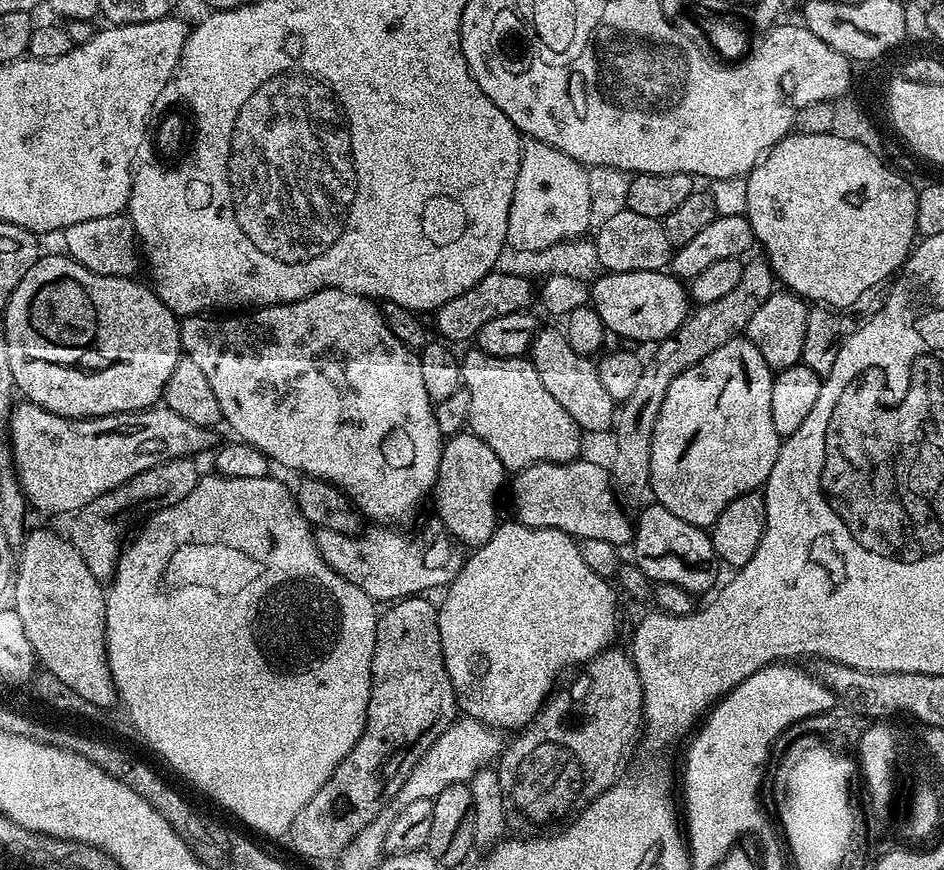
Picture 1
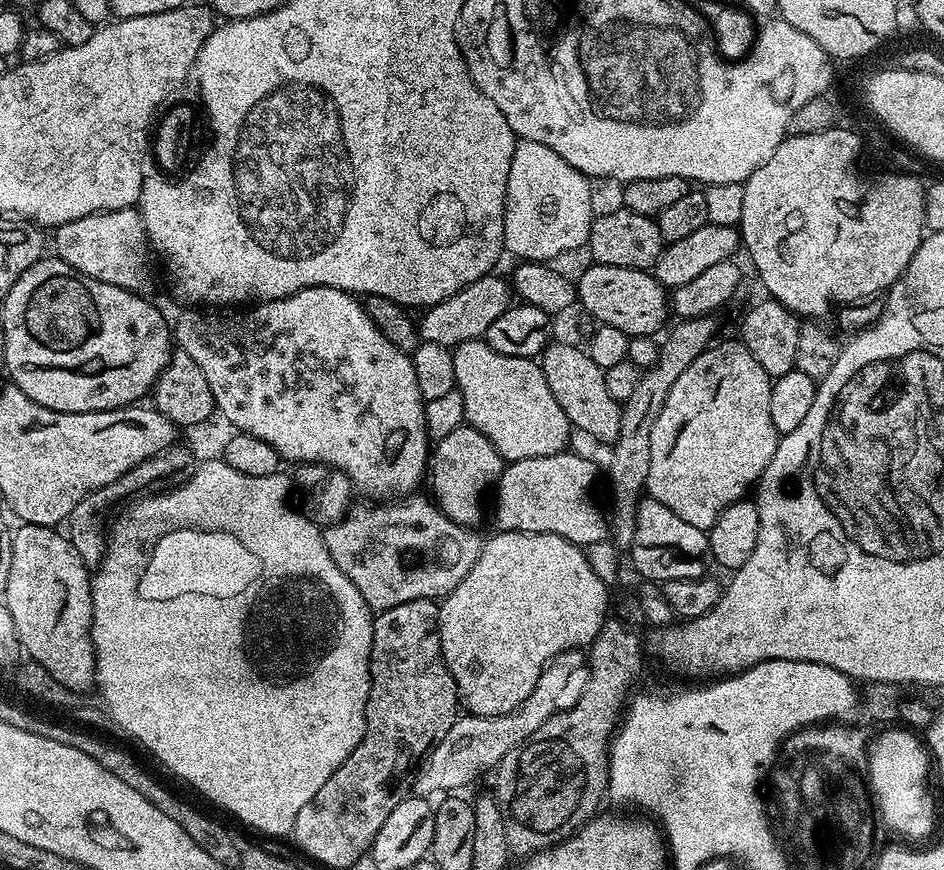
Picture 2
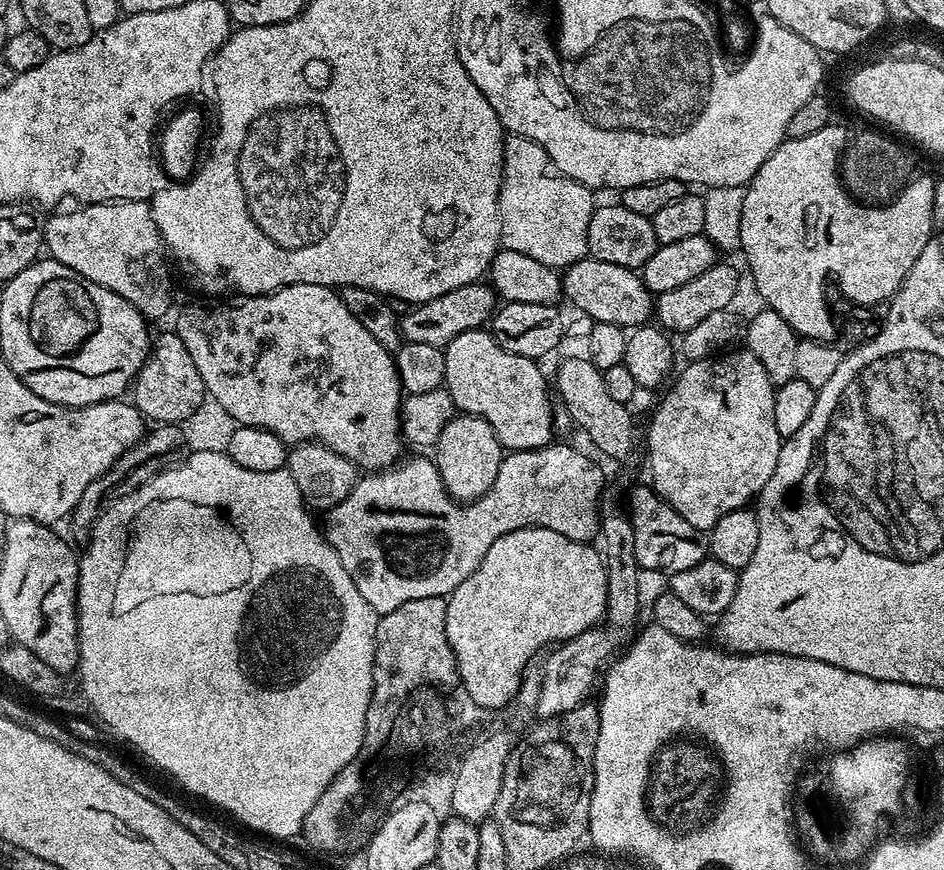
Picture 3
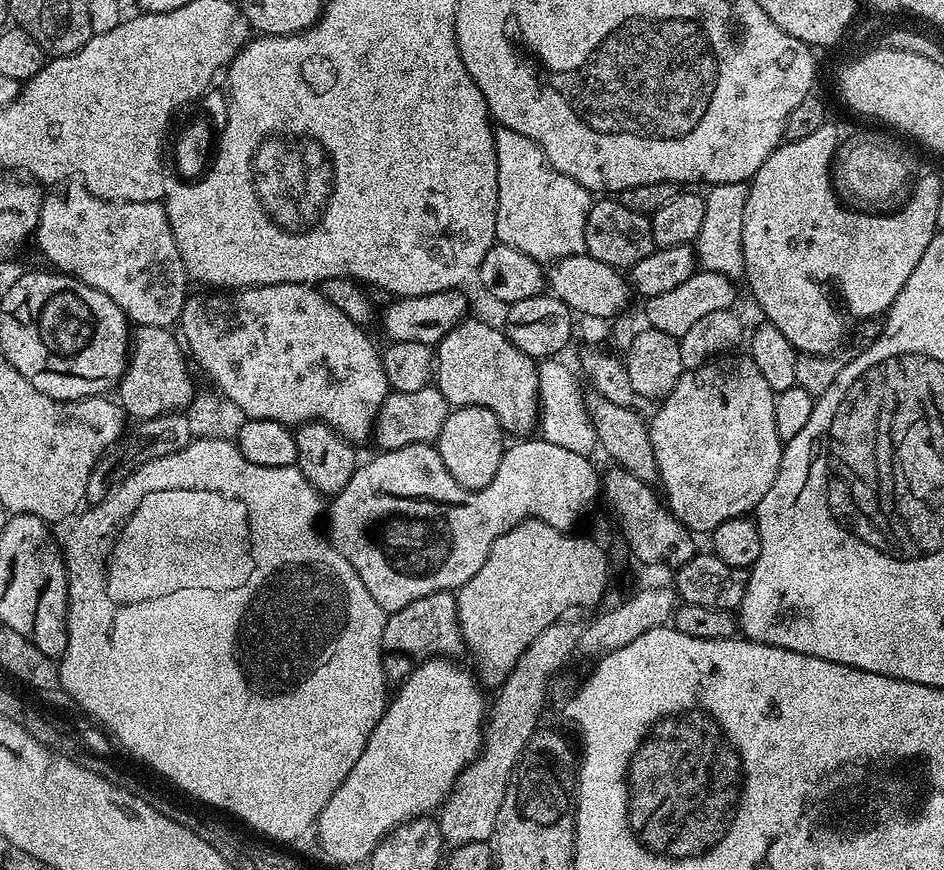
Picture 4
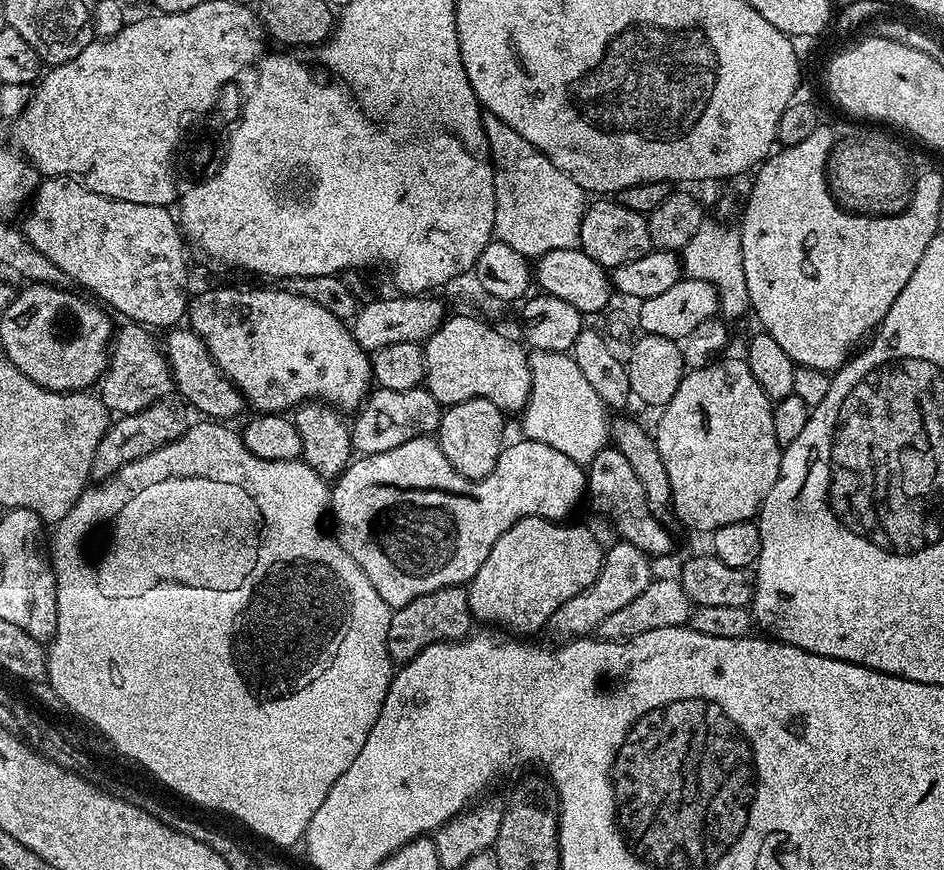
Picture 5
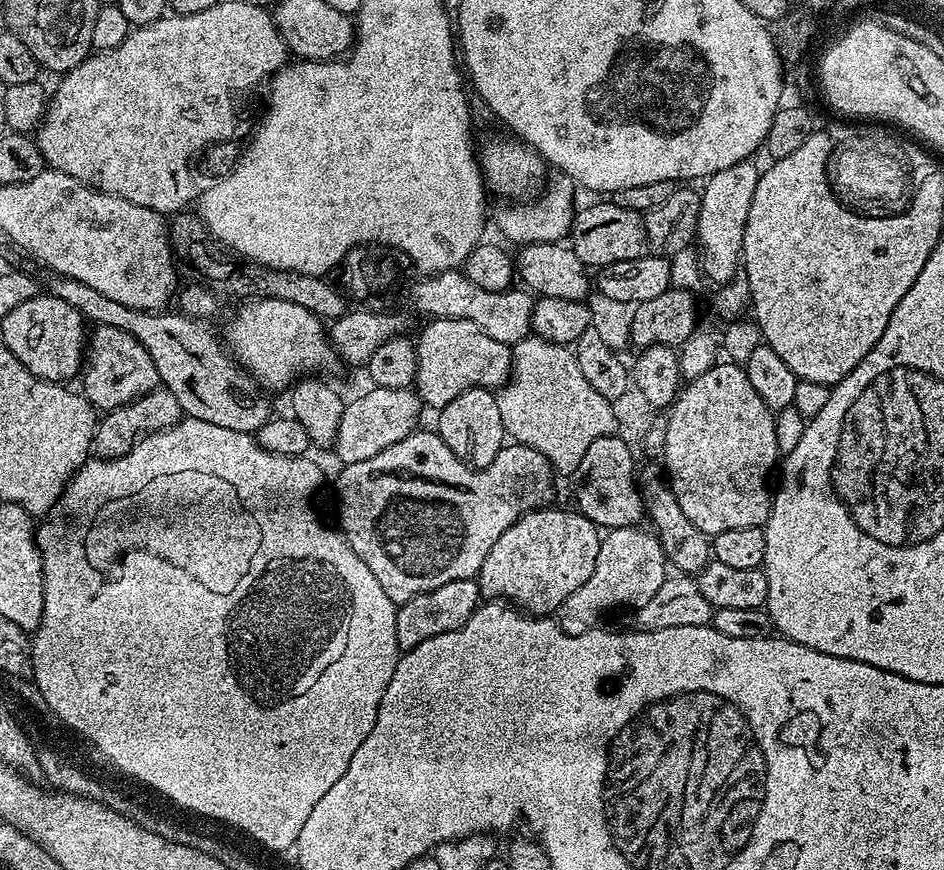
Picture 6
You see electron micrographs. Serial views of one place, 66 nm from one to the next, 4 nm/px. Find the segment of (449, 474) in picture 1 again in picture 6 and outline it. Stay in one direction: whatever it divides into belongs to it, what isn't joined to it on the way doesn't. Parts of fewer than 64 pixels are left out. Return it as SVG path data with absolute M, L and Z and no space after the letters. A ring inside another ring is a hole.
M471 388L454 402L450 402L444 408L439 409L434 425L435 431L454 450L454 454L464 464L472 468L485 468L498 458L500 449L506 443L506 433L502 426L502 414L498 414L498 402L496 401L496 392L487 388Z

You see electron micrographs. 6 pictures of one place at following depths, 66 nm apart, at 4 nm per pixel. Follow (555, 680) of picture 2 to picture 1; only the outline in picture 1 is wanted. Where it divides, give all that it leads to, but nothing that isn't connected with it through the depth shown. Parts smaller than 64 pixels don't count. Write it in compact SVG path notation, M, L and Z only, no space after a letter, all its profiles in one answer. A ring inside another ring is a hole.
M467 718L453 719L452 725L442 733L426 750L426 754L410 770L406 782L398 790L394 801L397 809L410 806L410 802L435 800L446 786L454 786L468 781L480 768L487 768L499 757L506 747L501 733L488 724Z

